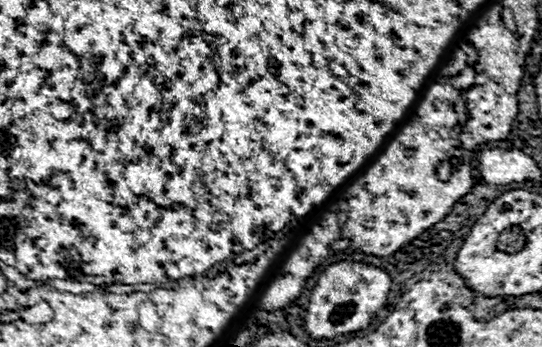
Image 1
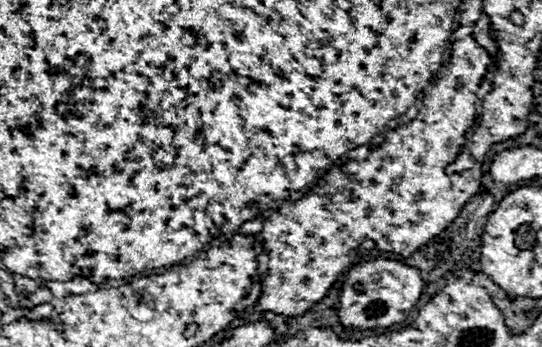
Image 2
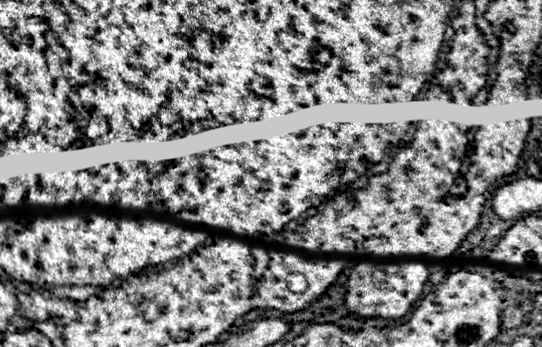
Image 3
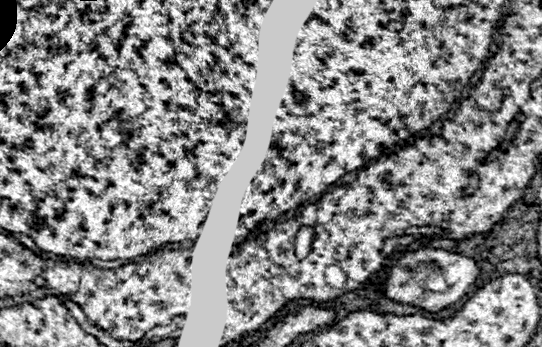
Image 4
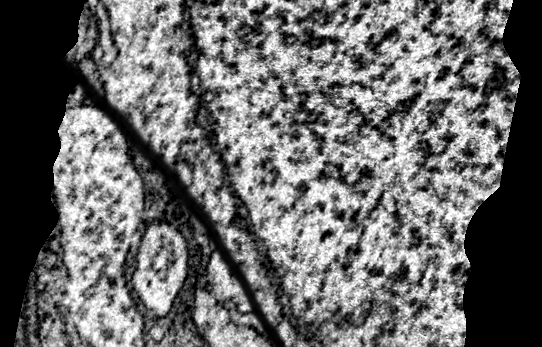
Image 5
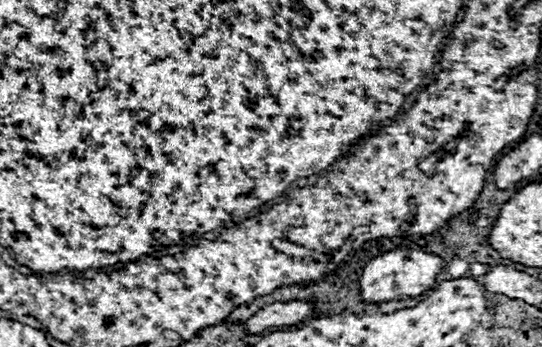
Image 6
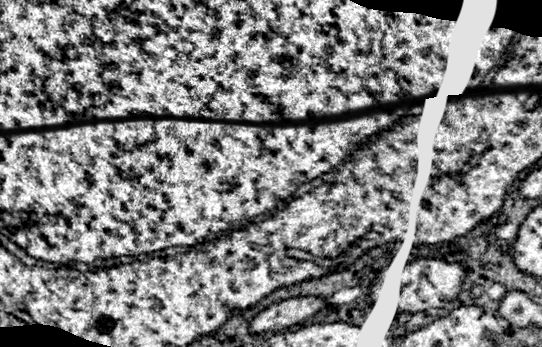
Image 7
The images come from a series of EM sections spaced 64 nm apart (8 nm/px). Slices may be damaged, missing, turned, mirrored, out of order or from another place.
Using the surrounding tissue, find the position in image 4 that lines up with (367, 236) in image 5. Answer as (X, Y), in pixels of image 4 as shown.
(366, 58)

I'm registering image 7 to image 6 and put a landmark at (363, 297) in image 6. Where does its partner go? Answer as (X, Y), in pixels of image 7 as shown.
(362, 306)

